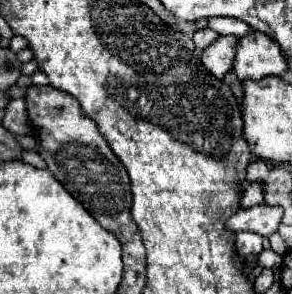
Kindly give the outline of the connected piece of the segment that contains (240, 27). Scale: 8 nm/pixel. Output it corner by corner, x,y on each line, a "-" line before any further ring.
216,17
216,19
208,19
208,29
214,29
220,35
234,35
234,37
242,37
250,31
248,25
244,25
238,19
230,19
230,17

